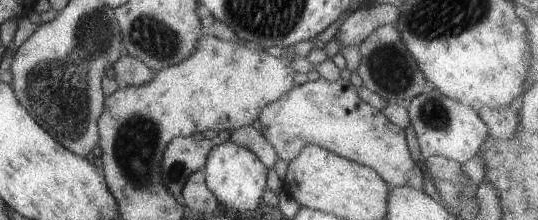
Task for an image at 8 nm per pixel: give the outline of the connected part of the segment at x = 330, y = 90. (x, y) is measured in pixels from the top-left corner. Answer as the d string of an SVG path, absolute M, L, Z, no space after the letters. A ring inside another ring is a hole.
M320 77L316 81L308 81L303 85L294 86L285 98L263 107L258 118L264 137L273 146L278 158L283 158L287 162L299 156L304 146L317 145L336 155L371 167L391 186L408 186L423 191L421 168L418 167L418 161L410 153L406 132L401 126L393 124L381 110L363 102L359 98L358 90L349 80L338 78L331 82Z

